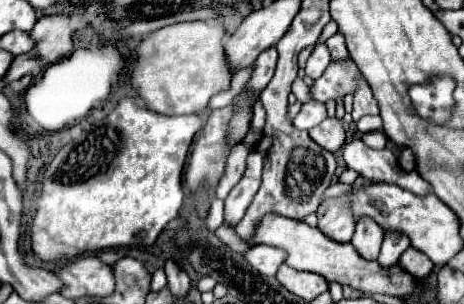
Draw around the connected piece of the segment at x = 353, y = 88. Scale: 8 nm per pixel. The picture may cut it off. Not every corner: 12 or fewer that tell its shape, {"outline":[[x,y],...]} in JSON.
{"outline":[[350,58],[332,60],[314,100],[352,94],[354,122],[378,114],[370,86]]}

